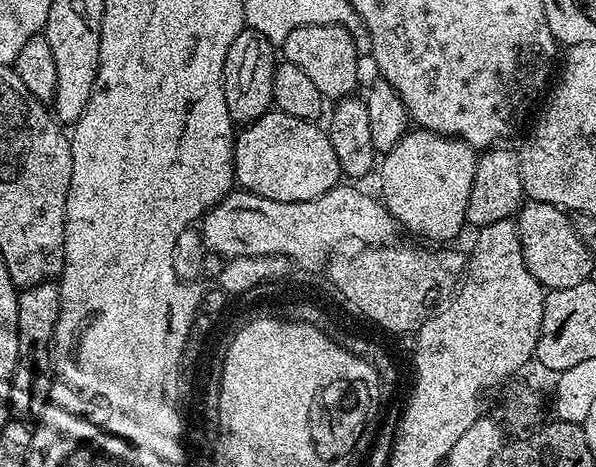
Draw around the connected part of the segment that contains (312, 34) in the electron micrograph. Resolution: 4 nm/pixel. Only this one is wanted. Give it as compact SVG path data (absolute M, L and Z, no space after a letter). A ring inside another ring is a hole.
M342 25L296 27L286 35L282 57L301 69L325 99L347 97L357 92L356 80L360 77L360 61L356 58L356 41L352 37L355 37L353 30Z

